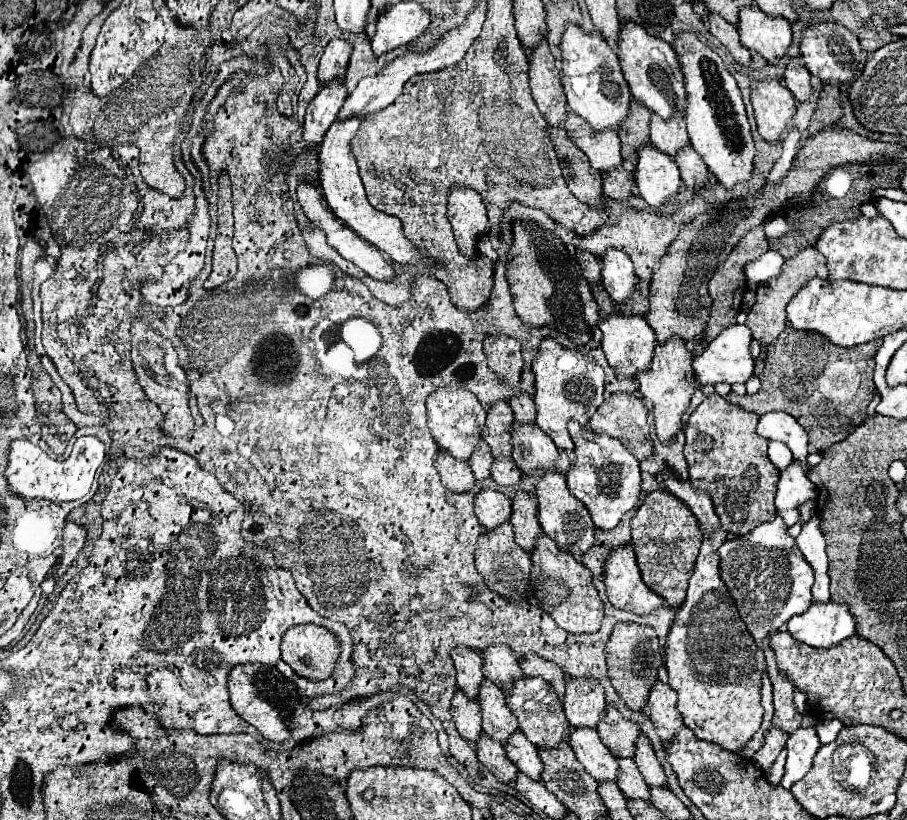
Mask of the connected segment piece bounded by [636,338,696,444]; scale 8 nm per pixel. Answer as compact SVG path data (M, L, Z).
M670 338L668 342L658 344L654 348L654 358L650 362L650 370L638 372L636 380L640 384L642 396L654 404L656 434L664 444L668 444L672 440L672 436L676 436L678 430L682 428L680 418L686 412L690 398L696 390L696 378L694 378L694 370L692 370L692 352L686 348L686 342L682 342L680 338Z

